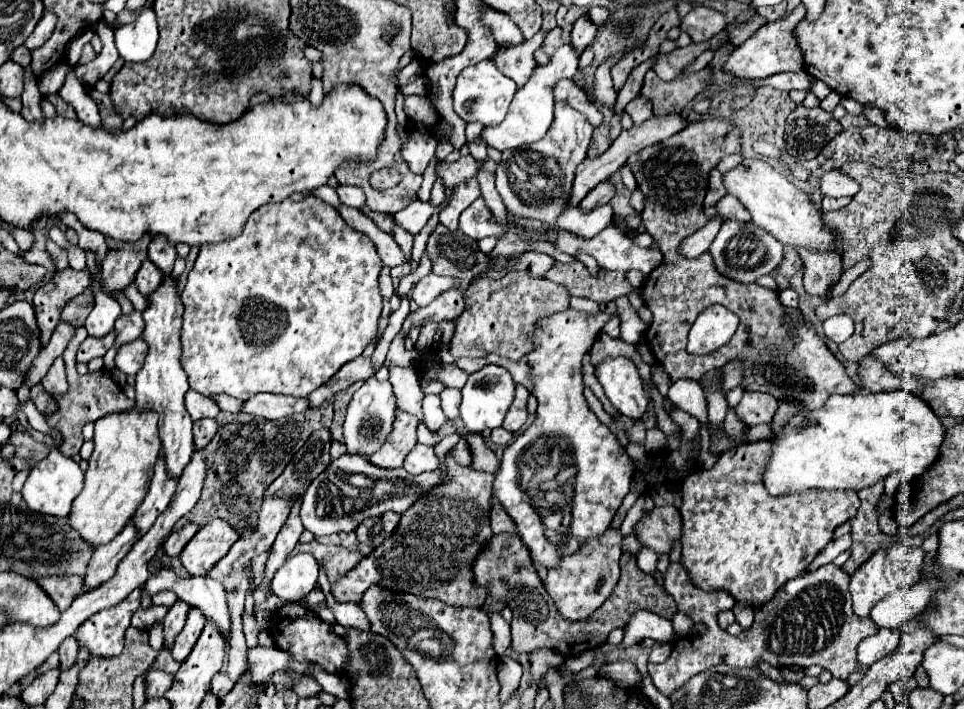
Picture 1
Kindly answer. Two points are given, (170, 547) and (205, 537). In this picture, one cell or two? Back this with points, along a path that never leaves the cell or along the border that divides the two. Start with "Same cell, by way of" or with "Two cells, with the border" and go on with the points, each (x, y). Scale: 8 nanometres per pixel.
Two cells, with the border (179, 556), (182, 553), (184, 546), (188, 544), (188, 542), (194, 537), (194, 534), (196, 534), (196, 532), (199, 530), (199, 527)

